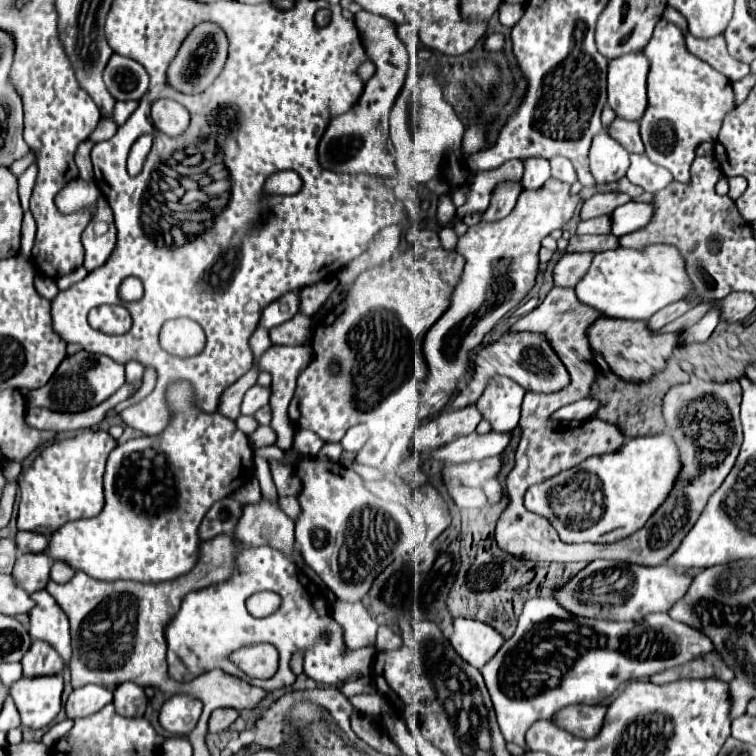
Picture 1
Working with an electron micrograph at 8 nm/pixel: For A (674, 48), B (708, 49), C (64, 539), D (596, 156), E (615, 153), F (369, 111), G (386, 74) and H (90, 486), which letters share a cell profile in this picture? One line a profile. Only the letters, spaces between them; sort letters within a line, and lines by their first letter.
A
B
C
D E
F G
H

